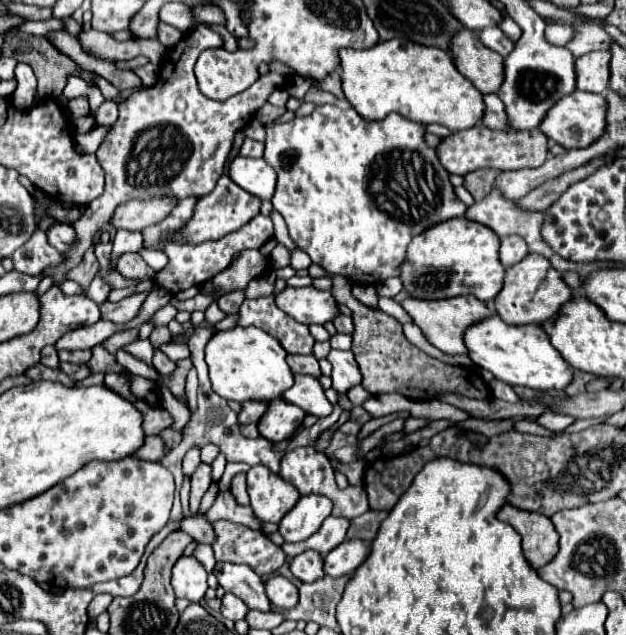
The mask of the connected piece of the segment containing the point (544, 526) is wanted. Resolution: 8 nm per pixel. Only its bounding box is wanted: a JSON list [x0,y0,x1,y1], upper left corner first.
[496,503,558,569]

